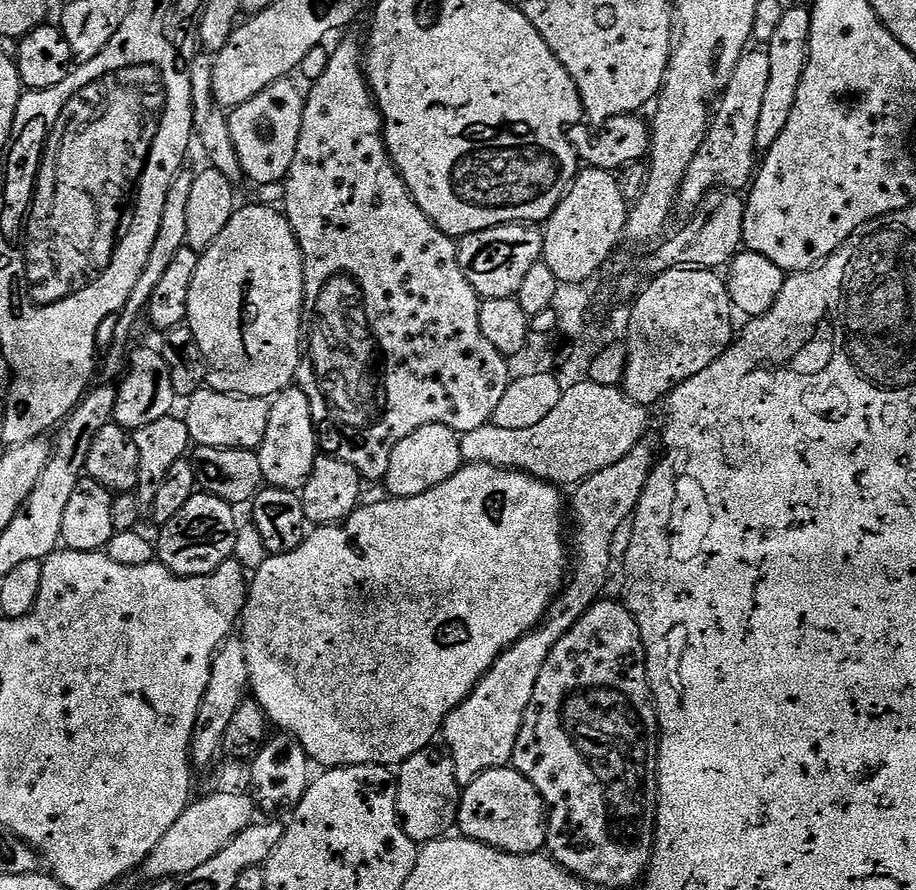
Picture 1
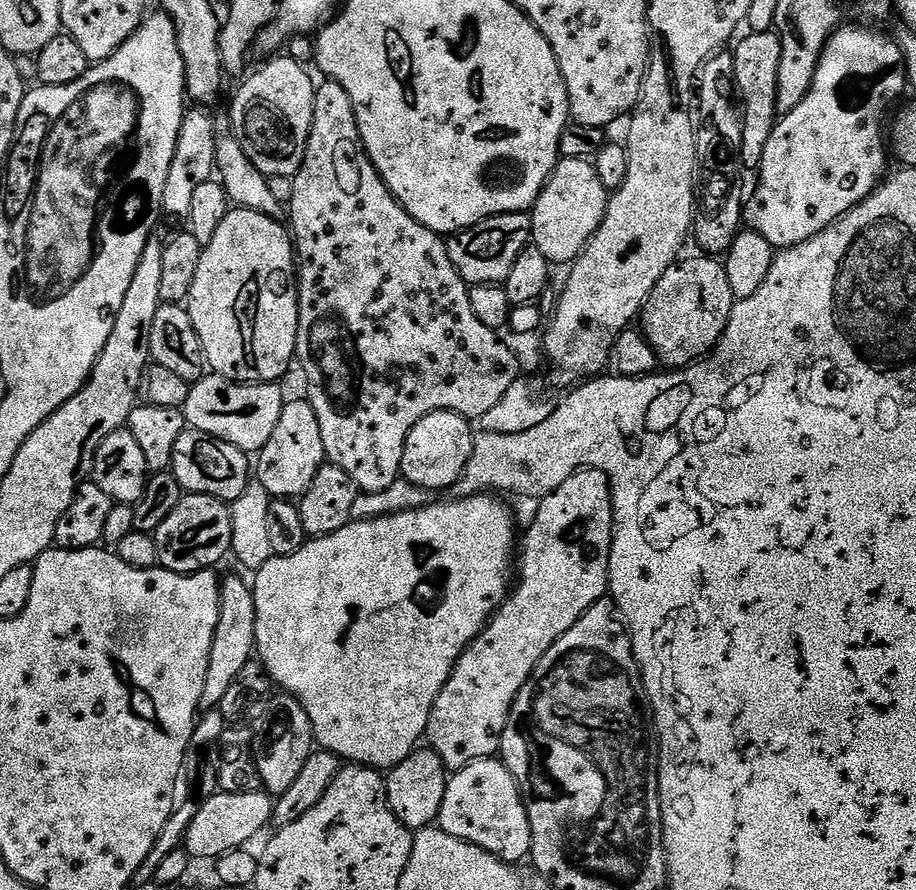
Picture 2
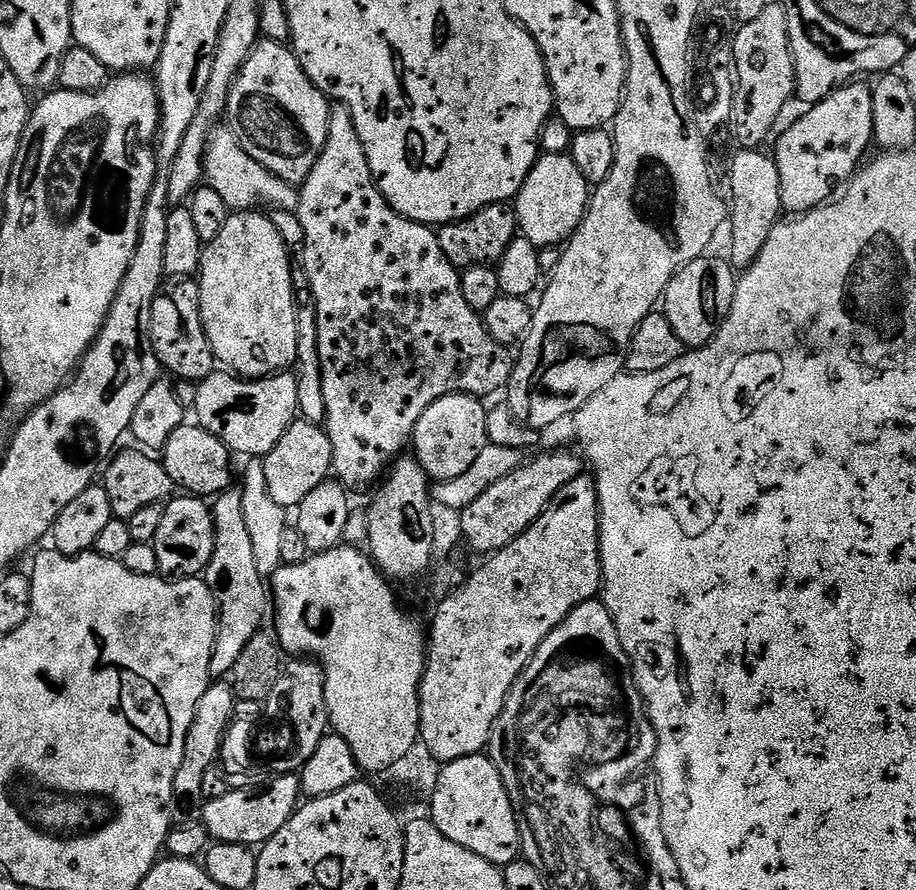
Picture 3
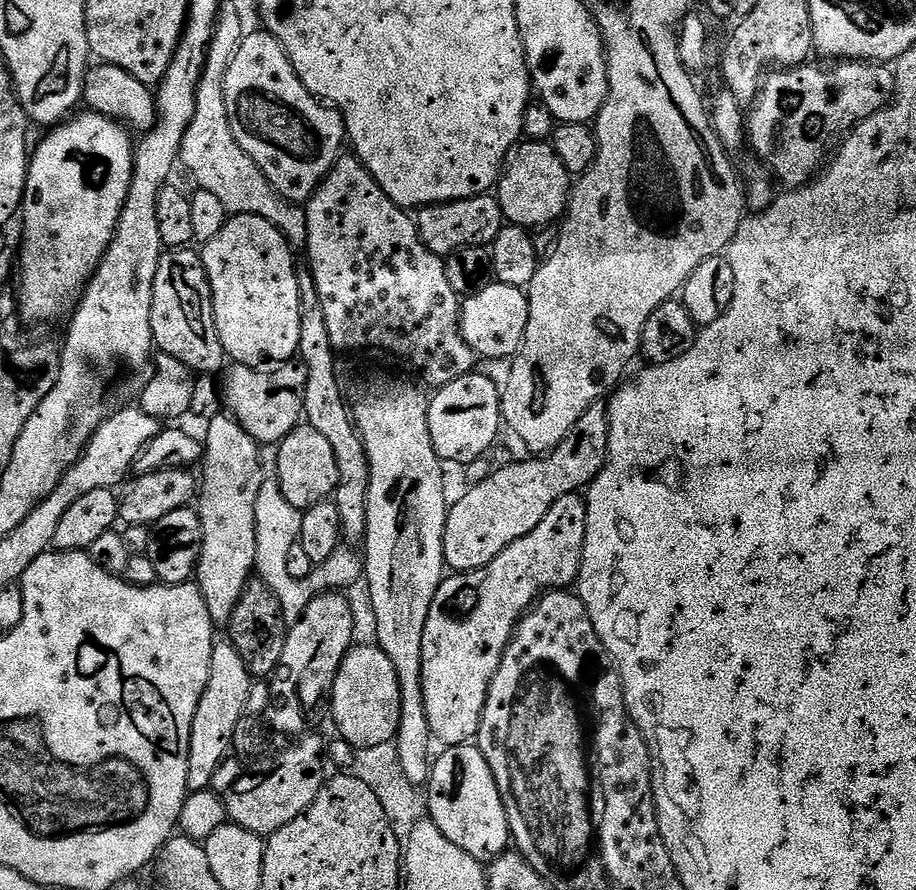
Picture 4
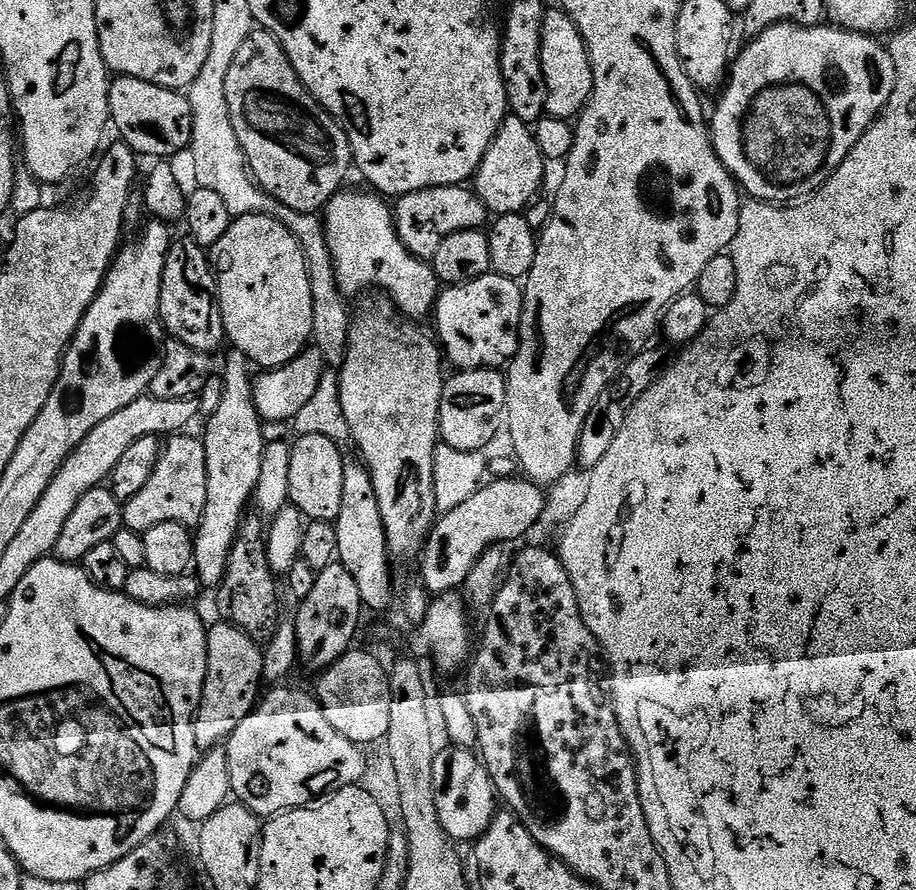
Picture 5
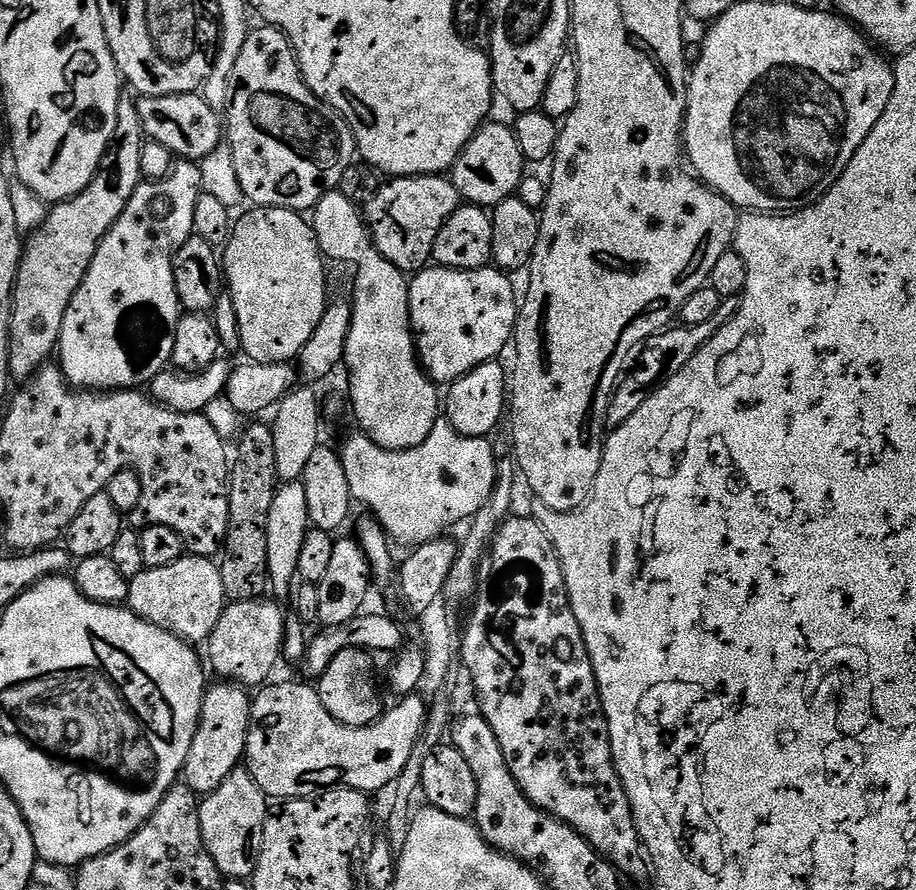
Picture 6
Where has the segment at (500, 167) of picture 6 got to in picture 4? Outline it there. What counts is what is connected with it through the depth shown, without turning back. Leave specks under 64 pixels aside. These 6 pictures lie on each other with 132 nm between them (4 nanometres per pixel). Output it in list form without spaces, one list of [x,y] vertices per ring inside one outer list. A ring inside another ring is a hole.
[[[548,142],[521,143],[513,151],[498,181],[498,199],[500,209],[504,211],[504,219],[517,228],[536,230],[559,221],[565,215],[569,195],[568,171]]]

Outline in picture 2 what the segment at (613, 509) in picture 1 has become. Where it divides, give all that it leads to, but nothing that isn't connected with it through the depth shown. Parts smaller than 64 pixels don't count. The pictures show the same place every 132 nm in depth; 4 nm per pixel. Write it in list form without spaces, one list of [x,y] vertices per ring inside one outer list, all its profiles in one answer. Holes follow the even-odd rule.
[[[583,467],[570,478],[559,481],[535,505],[536,517],[528,529],[523,529],[518,544],[518,575],[504,605],[492,615],[488,625],[478,638],[460,656],[446,682],[442,694],[430,710],[430,722],[426,733],[430,748],[440,756],[449,773],[462,770],[475,760],[495,757],[500,750],[500,739],[508,725],[514,702],[532,676],[540,659],[594,606],[605,599],[608,590],[608,563],[612,545],[612,486],[608,475],[597,468]]]

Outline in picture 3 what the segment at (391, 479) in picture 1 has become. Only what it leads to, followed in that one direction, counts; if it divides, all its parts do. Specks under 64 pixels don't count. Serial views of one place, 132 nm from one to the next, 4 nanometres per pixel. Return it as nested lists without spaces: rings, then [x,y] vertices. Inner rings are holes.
[[[459,392],[453,396],[438,398],[418,418],[418,422],[412,431],[410,441],[414,458],[422,466],[422,470],[428,476],[429,481],[443,482],[450,478],[458,478],[470,467],[482,454],[484,447],[489,444],[486,434],[486,418],[488,408],[483,399],[467,396]]]

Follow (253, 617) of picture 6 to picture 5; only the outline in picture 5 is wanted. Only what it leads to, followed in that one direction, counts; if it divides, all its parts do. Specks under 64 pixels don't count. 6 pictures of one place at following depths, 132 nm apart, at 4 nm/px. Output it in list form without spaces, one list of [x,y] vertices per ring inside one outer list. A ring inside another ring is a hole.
[[[219,623],[208,628],[206,638],[208,665],[202,698],[196,711],[196,746],[201,753],[221,747],[232,737],[232,732],[238,730],[242,718],[249,716],[255,709],[261,695],[260,684],[264,680],[265,649],[233,624]]]

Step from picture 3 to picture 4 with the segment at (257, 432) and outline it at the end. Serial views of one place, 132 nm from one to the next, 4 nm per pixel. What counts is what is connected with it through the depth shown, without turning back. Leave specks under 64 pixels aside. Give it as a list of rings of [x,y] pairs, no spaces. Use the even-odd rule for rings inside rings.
[[[289,362],[271,370],[261,370],[260,368],[248,368],[244,364],[236,364],[227,369],[228,377],[224,380],[224,404],[227,415],[236,419],[242,426],[242,430],[246,430],[246,434],[250,434],[250,438],[254,438],[257,444],[261,446],[279,445],[292,431],[294,431],[301,423],[304,416],[304,391],[307,386],[307,367],[301,362]]]

